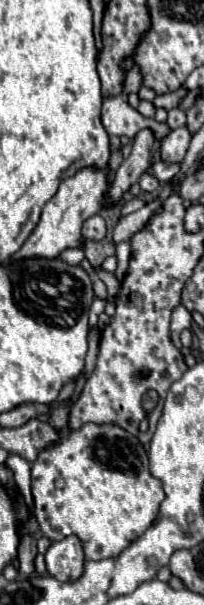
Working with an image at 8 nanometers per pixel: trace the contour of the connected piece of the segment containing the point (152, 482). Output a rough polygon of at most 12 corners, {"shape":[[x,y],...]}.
{"shape":[[84,424],[32,462],[34,516],[118,556],[166,498],[138,438]]}

